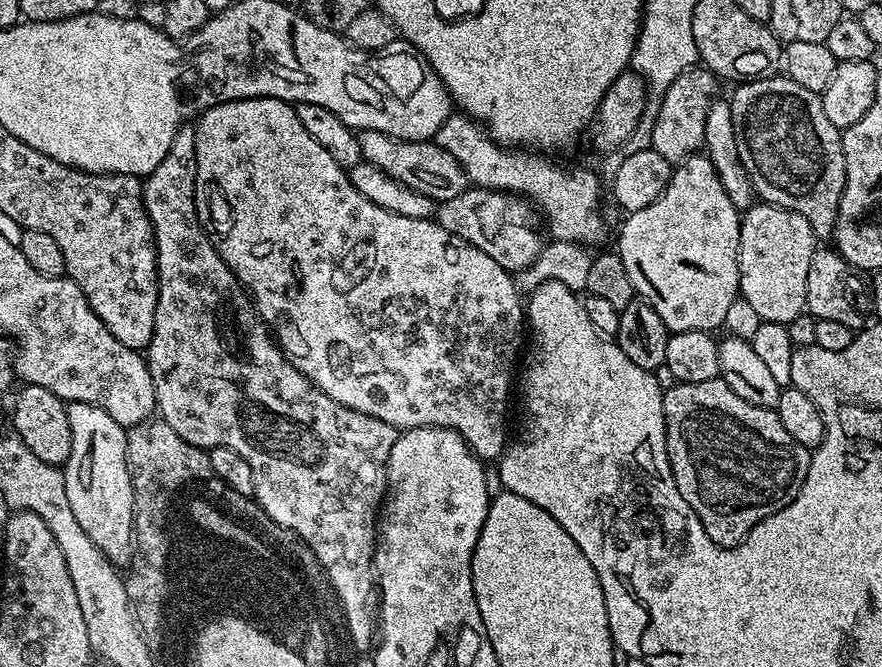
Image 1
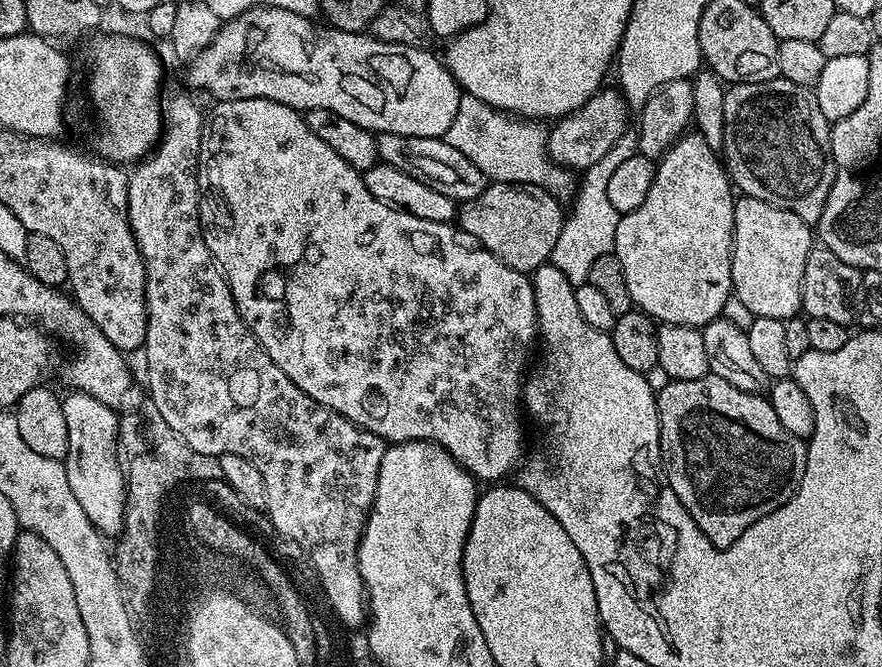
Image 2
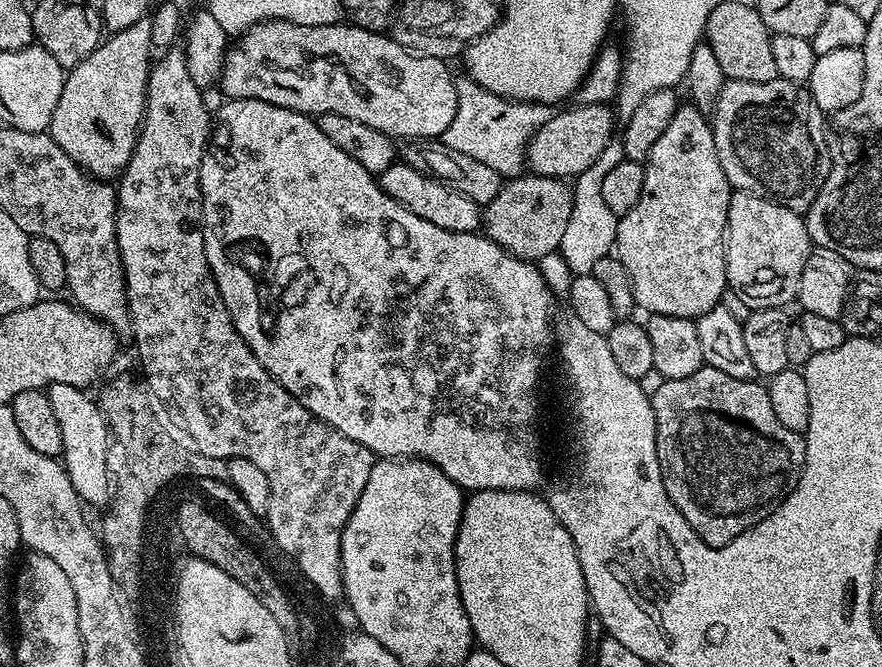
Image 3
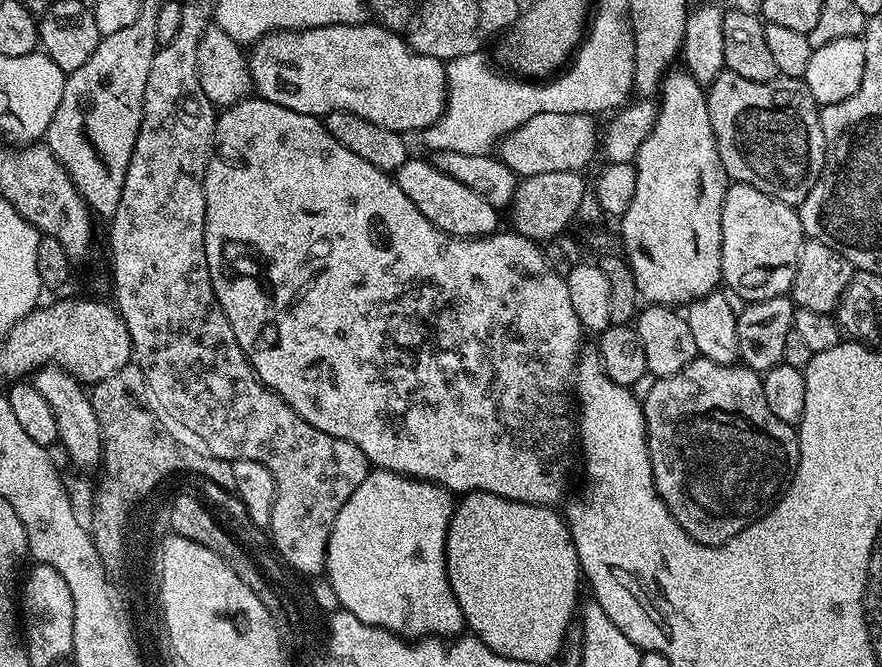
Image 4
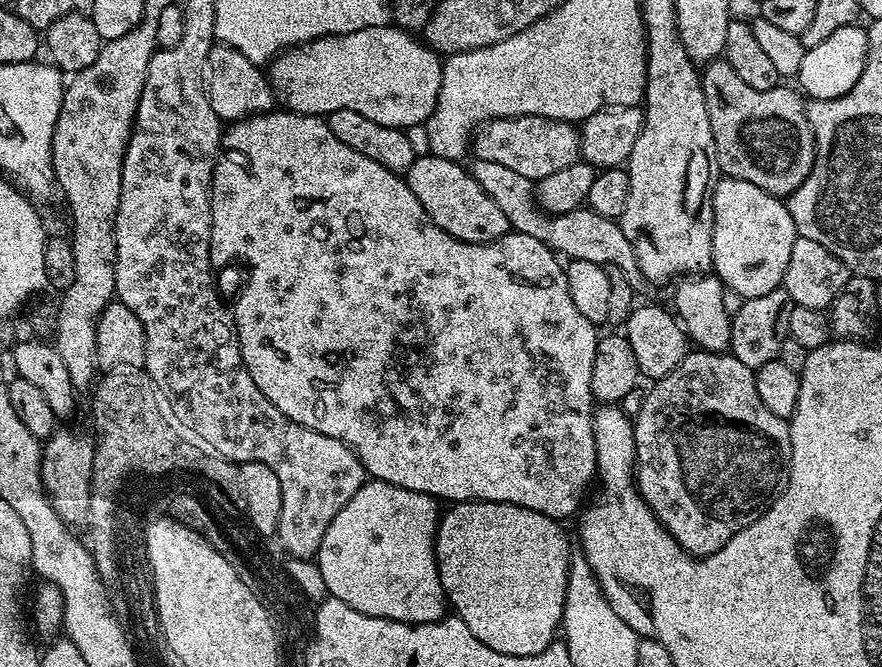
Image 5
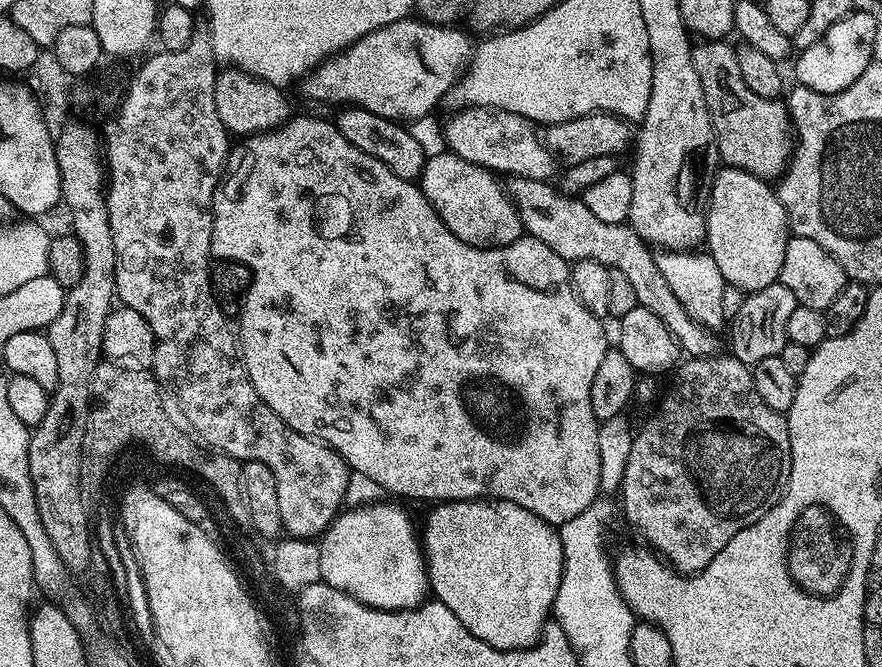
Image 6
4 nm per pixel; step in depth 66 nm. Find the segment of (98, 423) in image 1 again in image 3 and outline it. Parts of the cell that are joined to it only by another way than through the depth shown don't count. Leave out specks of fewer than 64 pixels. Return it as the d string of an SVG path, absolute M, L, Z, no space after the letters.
M49 384L47 389L50 406L58 417L58 427L62 430L62 463L68 471L70 482L85 505L104 504L110 500L110 473L108 470L108 419L95 399L92 400L83 388L65 384Z

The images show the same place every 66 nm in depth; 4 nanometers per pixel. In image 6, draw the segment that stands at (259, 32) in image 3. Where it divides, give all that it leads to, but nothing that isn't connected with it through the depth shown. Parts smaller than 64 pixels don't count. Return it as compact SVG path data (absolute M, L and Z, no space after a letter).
M405 18L390 26L382 26L377 32L366 34L355 40L349 48L321 60L303 77L304 92L320 104L355 106L365 108L387 120L409 122L420 120L427 112L436 108L440 99L451 93L461 70L470 59L470 44L454 26L426 24L419 18Z

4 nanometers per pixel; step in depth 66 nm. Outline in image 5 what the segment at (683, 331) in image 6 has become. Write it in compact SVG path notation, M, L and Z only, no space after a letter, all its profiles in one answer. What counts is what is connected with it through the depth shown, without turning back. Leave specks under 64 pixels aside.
M490 162L483 170L485 172L479 173L478 176L480 185L486 190L486 194L490 194L490 198L494 198L494 202L498 202L498 210L506 214L509 229L530 234L530 238L538 238L538 242L542 242L547 248L568 260L585 260L605 266L609 264L618 266L618 270L626 274L633 293L640 294L650 288L649 280L644 277L638 266L634 246L630 238L622 234L616 220L606 218L587 206L575 208L566 214L549 215L540 206L533 181L527 180L522 174L517 174L498 162Z

